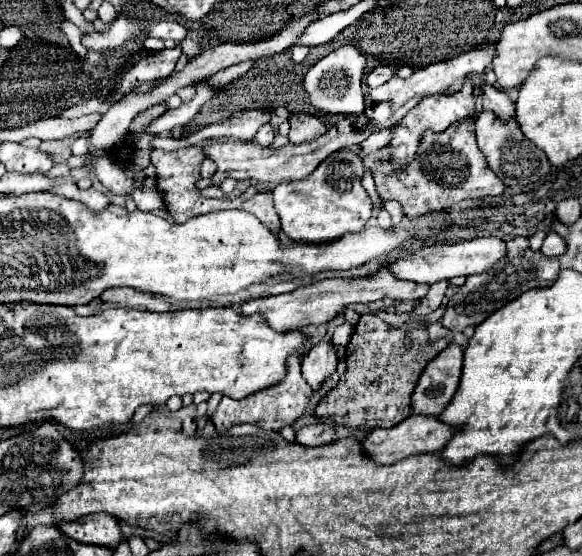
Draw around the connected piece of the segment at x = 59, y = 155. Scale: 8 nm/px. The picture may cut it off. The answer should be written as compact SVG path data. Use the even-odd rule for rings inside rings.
M90 132L74 134L74 136L68 136L68 138L62 138L62 140L46 140L46 142L40 144L40 150L46 152L48 156L52 156L52 160L54 160L56 164L64 164L64 162L68 162L70 146L72 146L72 142L74 142L78 136L90 136Z

